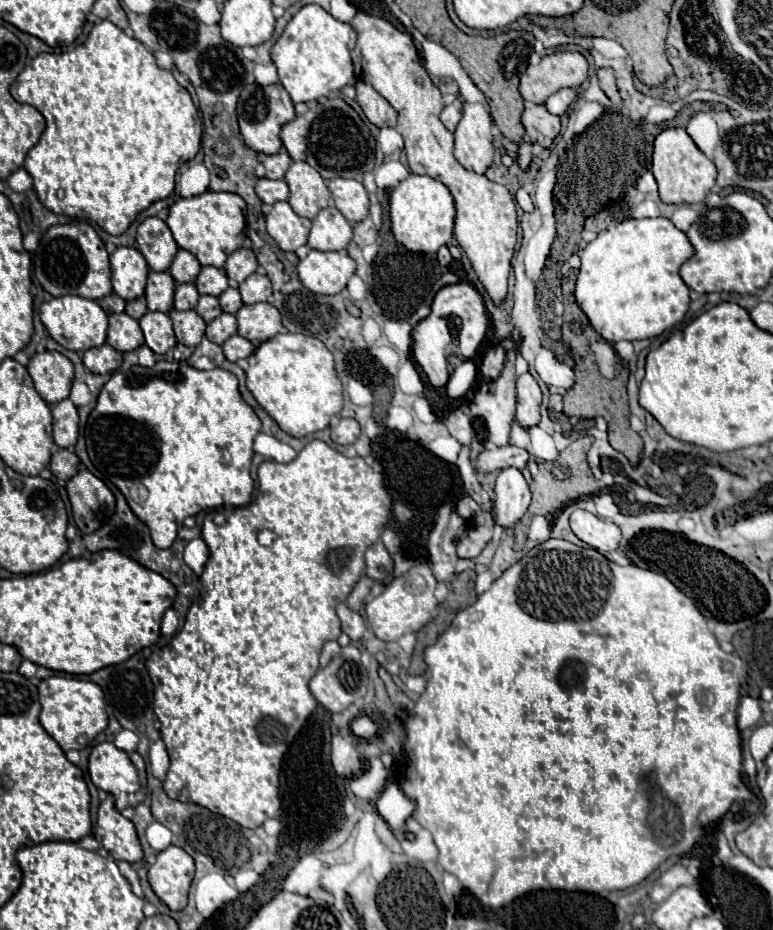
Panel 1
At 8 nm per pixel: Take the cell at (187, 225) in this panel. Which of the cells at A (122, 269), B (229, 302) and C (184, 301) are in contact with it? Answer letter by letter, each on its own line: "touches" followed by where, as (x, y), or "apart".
A: apart
B: apart
C: apart

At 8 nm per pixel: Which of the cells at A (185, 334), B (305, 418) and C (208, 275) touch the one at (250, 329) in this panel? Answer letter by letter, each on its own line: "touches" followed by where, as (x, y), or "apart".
A: apart
B: touches (273, 336)
C: apart

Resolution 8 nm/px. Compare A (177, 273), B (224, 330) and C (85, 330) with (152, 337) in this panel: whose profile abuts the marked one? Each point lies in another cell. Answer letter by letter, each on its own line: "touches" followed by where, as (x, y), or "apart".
A: apart
B: apart
C: apart

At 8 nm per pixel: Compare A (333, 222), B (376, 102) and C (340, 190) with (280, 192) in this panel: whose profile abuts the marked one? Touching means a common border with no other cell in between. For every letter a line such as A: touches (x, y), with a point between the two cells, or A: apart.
A: apart
B: apart
C: apart

